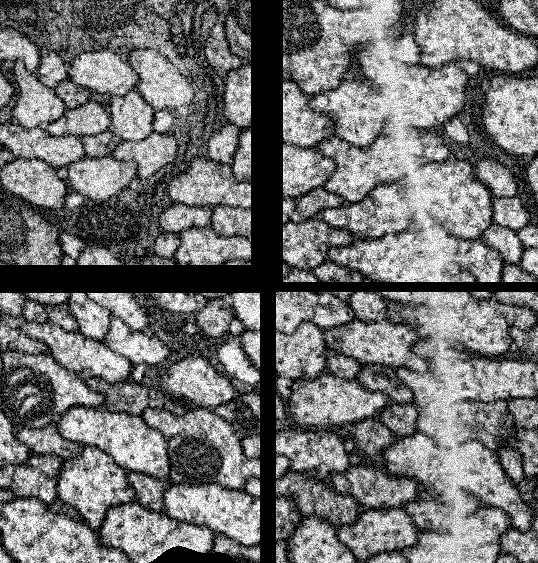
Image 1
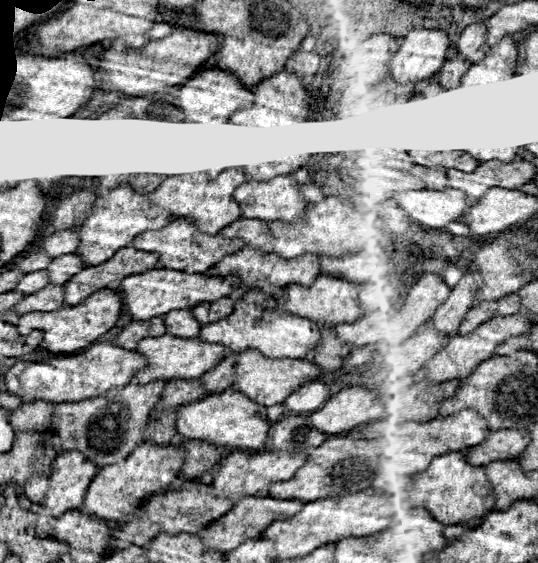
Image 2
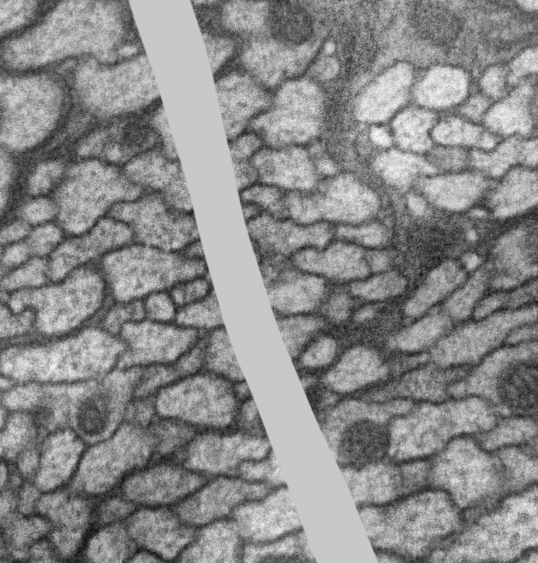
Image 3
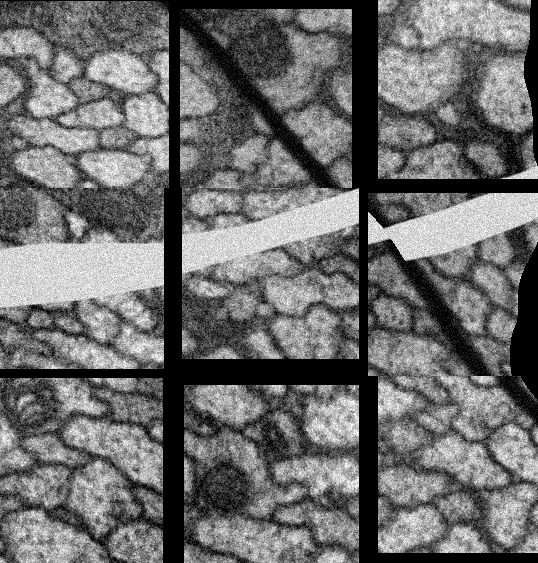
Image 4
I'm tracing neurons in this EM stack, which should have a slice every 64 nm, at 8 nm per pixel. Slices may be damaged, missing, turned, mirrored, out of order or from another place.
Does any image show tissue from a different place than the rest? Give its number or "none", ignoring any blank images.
none

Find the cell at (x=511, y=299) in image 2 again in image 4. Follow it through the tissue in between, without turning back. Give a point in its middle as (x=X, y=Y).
(x=38, y=319)

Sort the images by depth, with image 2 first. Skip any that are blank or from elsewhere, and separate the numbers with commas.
2, 3, 1, 4

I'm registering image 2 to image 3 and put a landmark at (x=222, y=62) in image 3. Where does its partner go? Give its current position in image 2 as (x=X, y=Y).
(x=197, y=63)

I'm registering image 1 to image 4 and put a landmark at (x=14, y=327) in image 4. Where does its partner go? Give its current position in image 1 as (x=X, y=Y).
(x=13, y=322)

